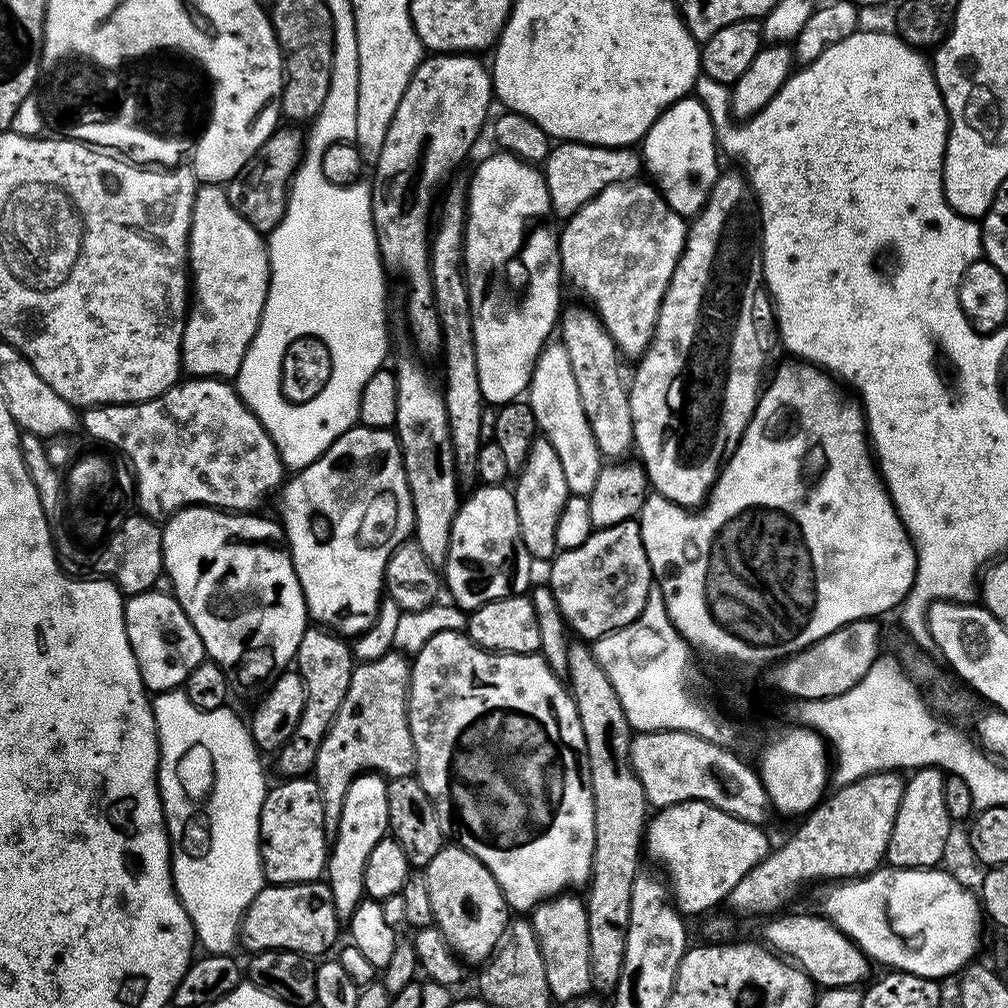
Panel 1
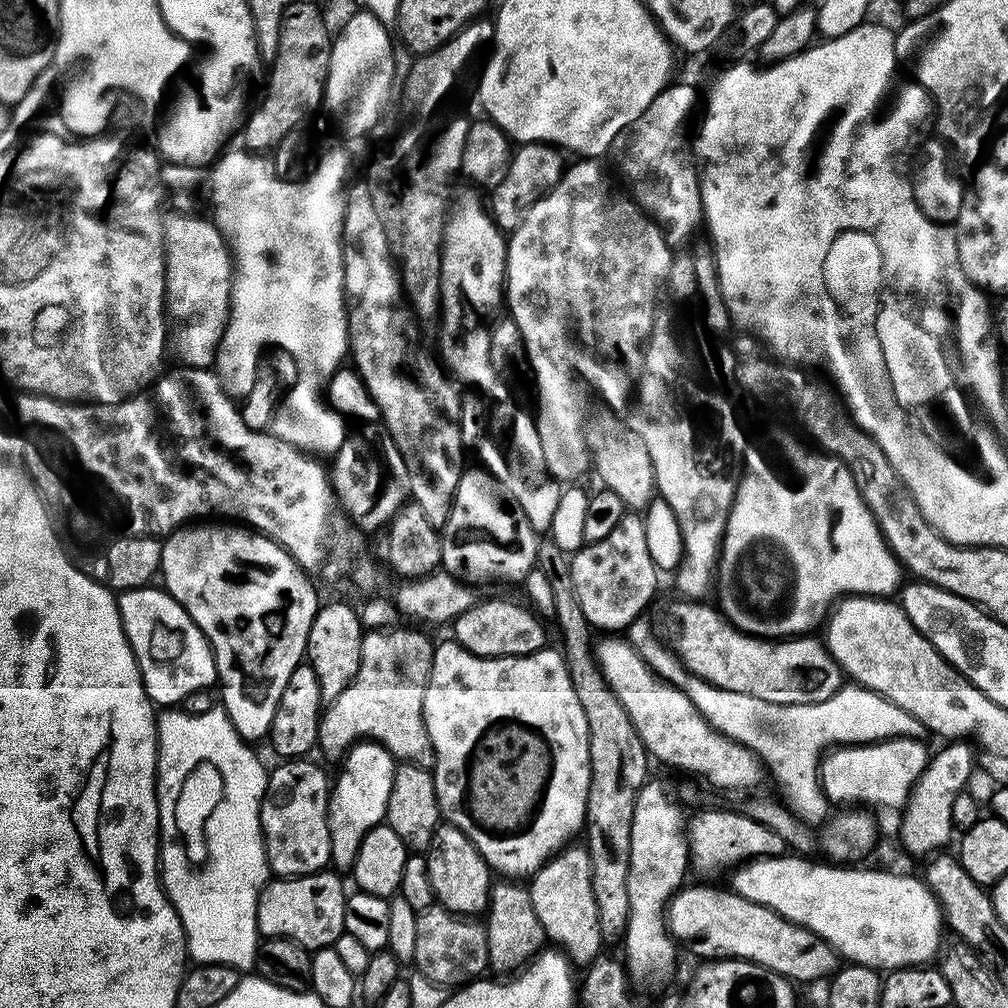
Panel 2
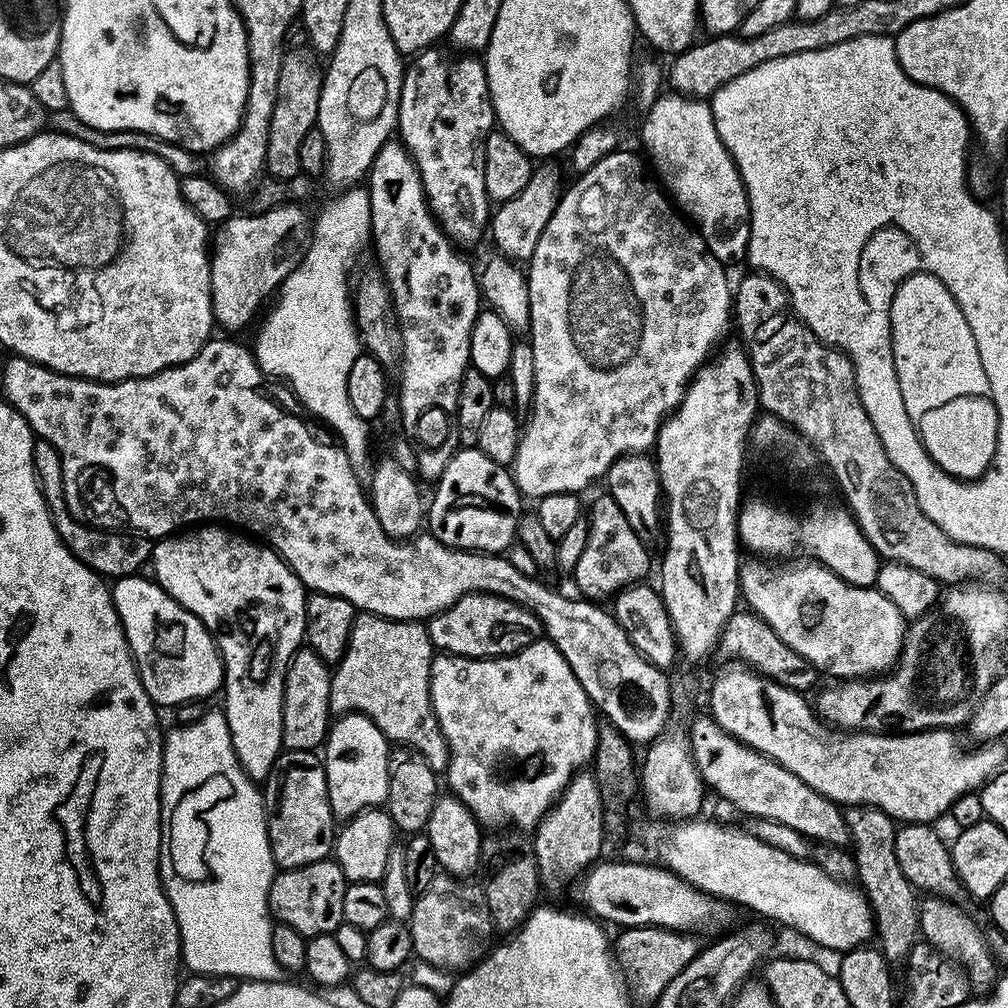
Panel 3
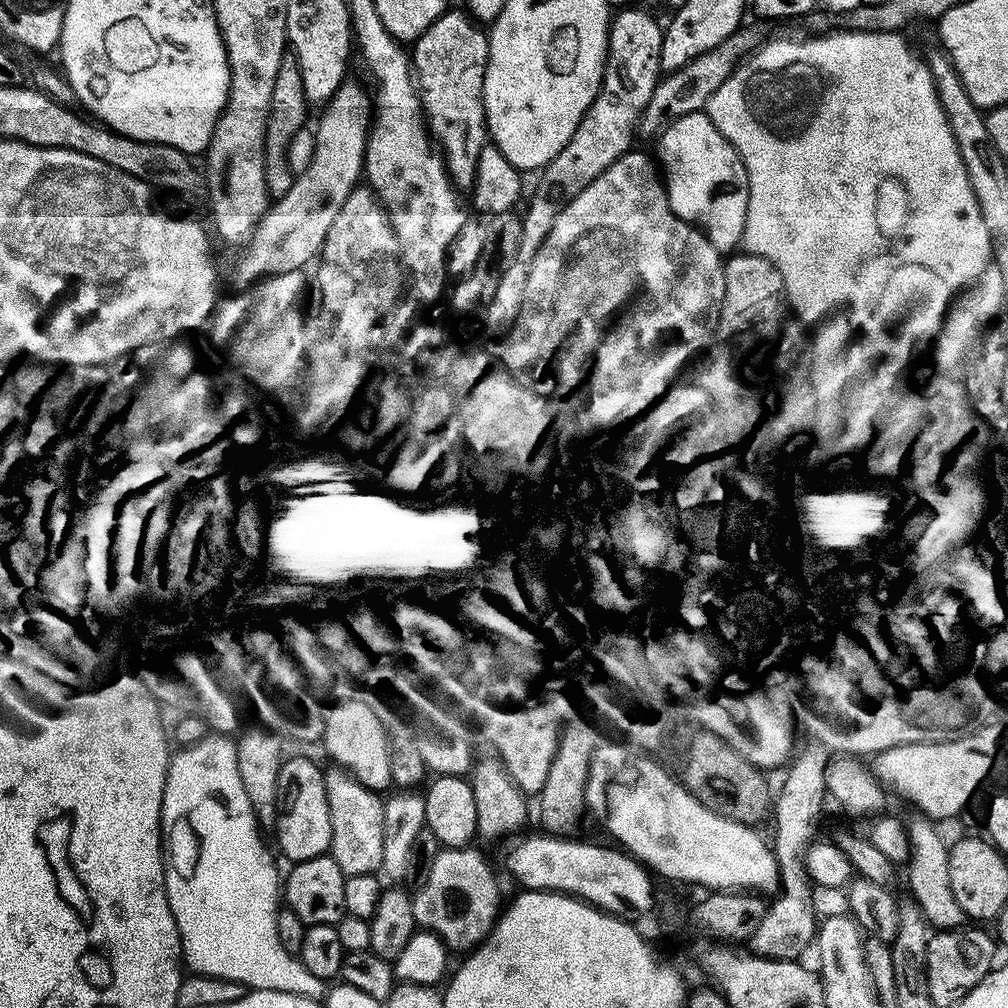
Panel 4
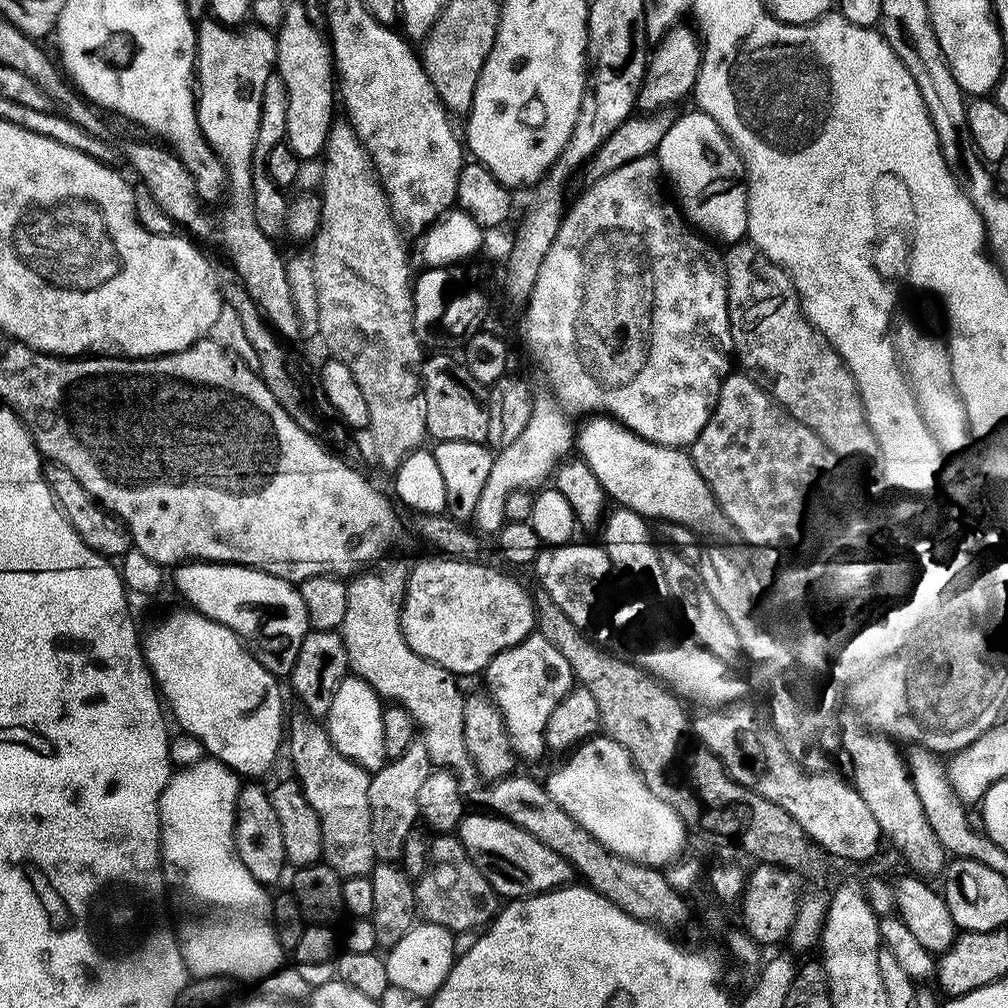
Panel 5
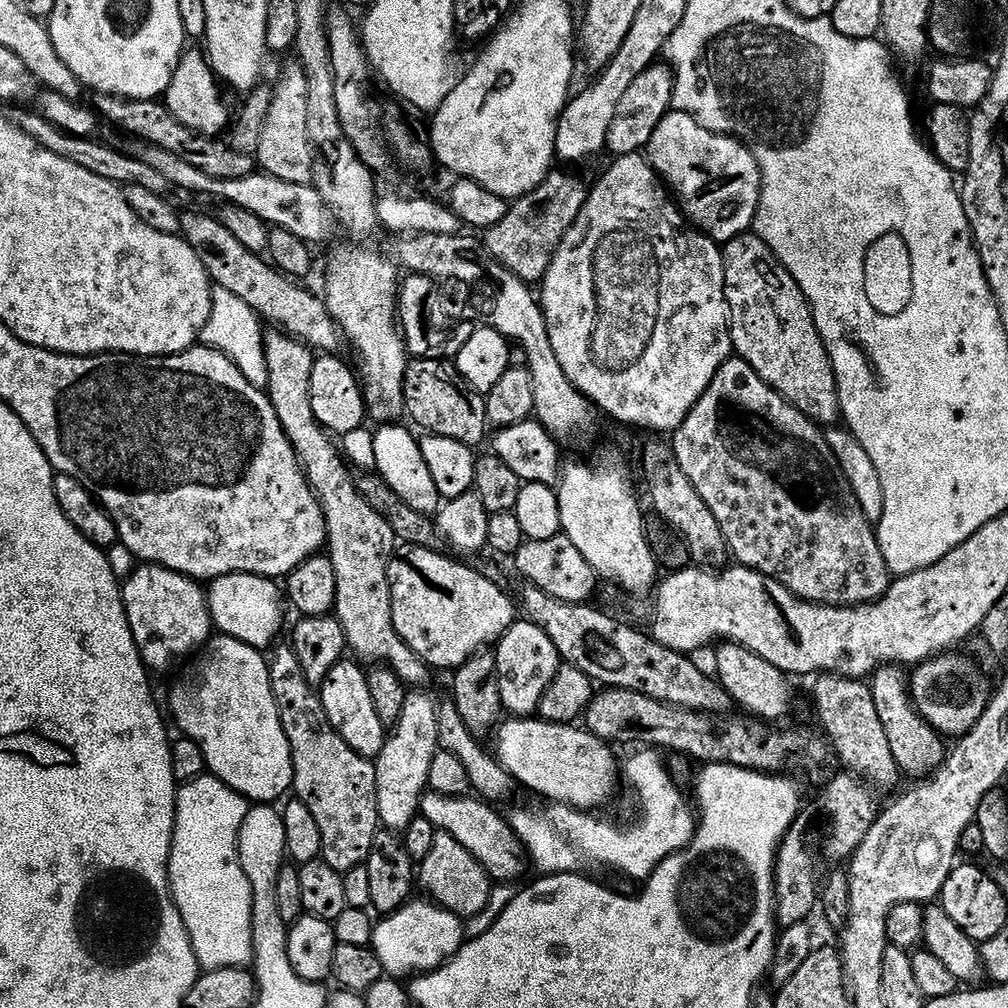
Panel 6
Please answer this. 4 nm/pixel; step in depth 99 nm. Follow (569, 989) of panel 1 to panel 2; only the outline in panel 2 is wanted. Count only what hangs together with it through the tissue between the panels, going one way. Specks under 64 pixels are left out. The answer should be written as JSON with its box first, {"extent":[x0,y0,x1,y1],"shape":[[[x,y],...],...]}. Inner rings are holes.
{"extent":[527,846,602,966],"shape":[[[565,846],[551,860],[533,872],[527,885],[534,914],[542,922],[542,930],[549,941],[568,957],[573,965],[587,966],[601,955],[602,937],[596,906],[596,889],[592,883],[592,863],[587,847]]]}

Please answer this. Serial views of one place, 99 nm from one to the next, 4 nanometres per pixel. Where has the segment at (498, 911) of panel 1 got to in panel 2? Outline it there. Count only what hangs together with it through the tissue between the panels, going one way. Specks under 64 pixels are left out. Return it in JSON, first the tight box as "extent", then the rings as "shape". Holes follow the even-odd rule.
{"extent":[426,822,490,918],"shape":[[[444,822],[437,828],[432,845],[426,850],[428,873],[435,899],[449,912],[469,918],[483,913],[488,907],[490,891],[490,869],[482,854],[453,824]],[[480,912],[480,913],[476,913]]]}

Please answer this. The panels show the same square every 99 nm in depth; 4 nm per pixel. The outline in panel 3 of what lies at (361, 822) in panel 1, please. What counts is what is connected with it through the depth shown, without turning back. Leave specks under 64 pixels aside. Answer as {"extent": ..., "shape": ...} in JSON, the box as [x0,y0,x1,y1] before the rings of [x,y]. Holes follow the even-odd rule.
{"extent":[322,714,390,822],"shape":[[[344,714],[331,725],[322,745],[322,763],[333,817],[347,822],[368,808],[379,808],[388,799],[390,741],[370,718]]]}

